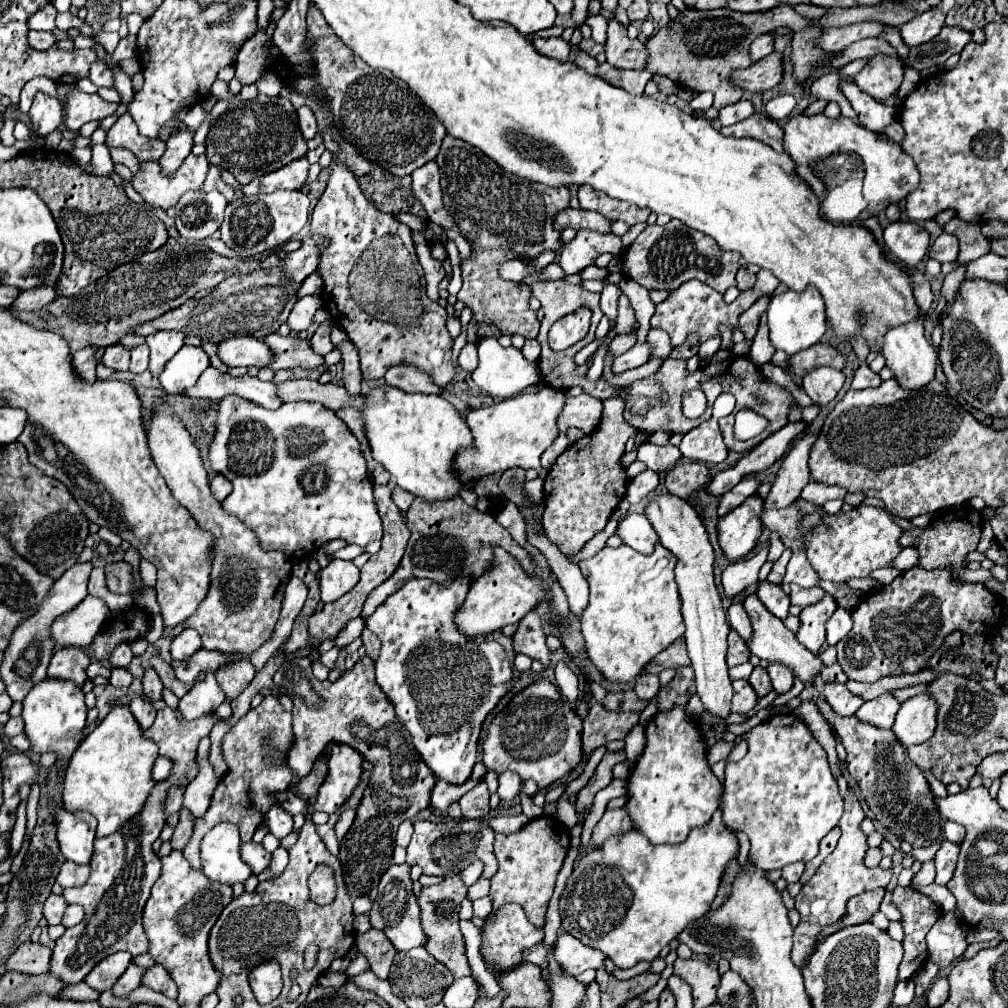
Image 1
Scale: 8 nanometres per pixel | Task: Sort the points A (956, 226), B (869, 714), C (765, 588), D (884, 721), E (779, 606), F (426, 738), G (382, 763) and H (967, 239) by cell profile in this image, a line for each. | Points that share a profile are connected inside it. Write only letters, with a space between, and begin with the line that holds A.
A H
B D
C E
F
G

